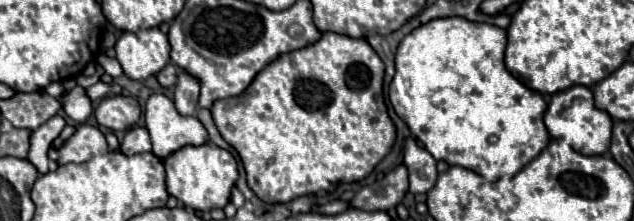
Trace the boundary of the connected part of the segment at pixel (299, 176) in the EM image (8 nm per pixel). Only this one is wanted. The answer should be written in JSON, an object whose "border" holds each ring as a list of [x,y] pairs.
{"border":[[[324,32],[318,42],[270,62],[240,96],[216,100],[212,118],[222,138],[238,152],[250,190],[266,204],[290,202],[334,184],[366,178],[390,152],[396,128],[388,116],[382,84],[384,62],[366,40]]]}

